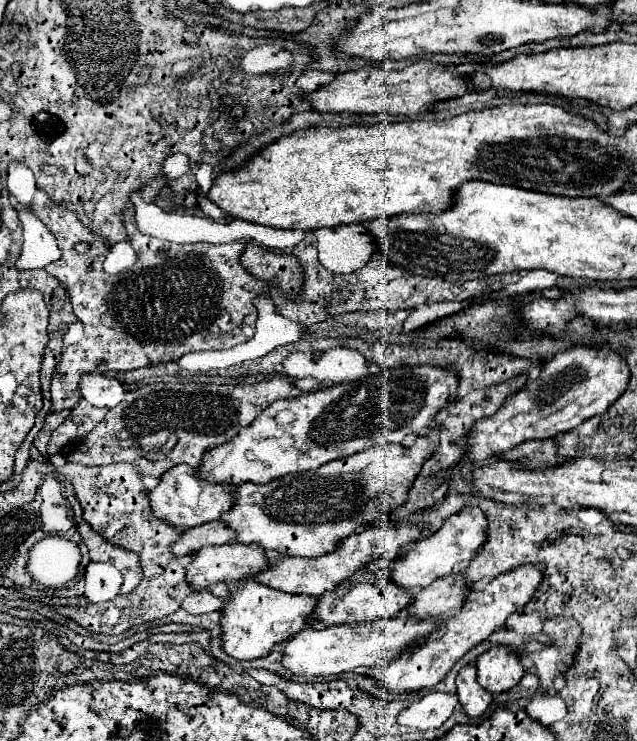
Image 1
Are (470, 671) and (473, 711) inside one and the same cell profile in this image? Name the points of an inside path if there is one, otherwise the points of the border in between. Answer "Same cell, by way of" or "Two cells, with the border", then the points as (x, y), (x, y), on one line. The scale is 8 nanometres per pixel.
Same cell, by way of (474, 691)

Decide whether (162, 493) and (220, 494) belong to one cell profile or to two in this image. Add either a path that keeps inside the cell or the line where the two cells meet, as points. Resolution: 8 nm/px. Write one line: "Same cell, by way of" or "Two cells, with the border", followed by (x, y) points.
Same cell, by way of (164, 508), (174, 508), (196, 519)

